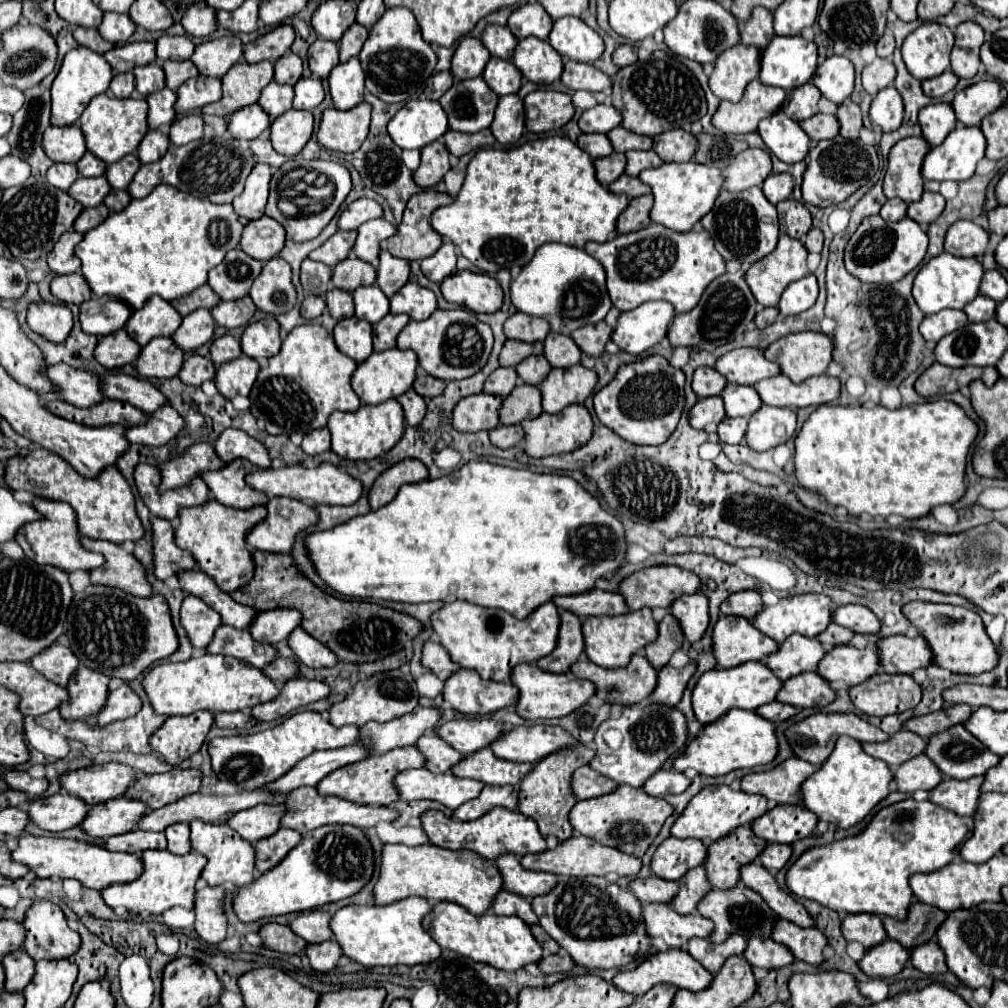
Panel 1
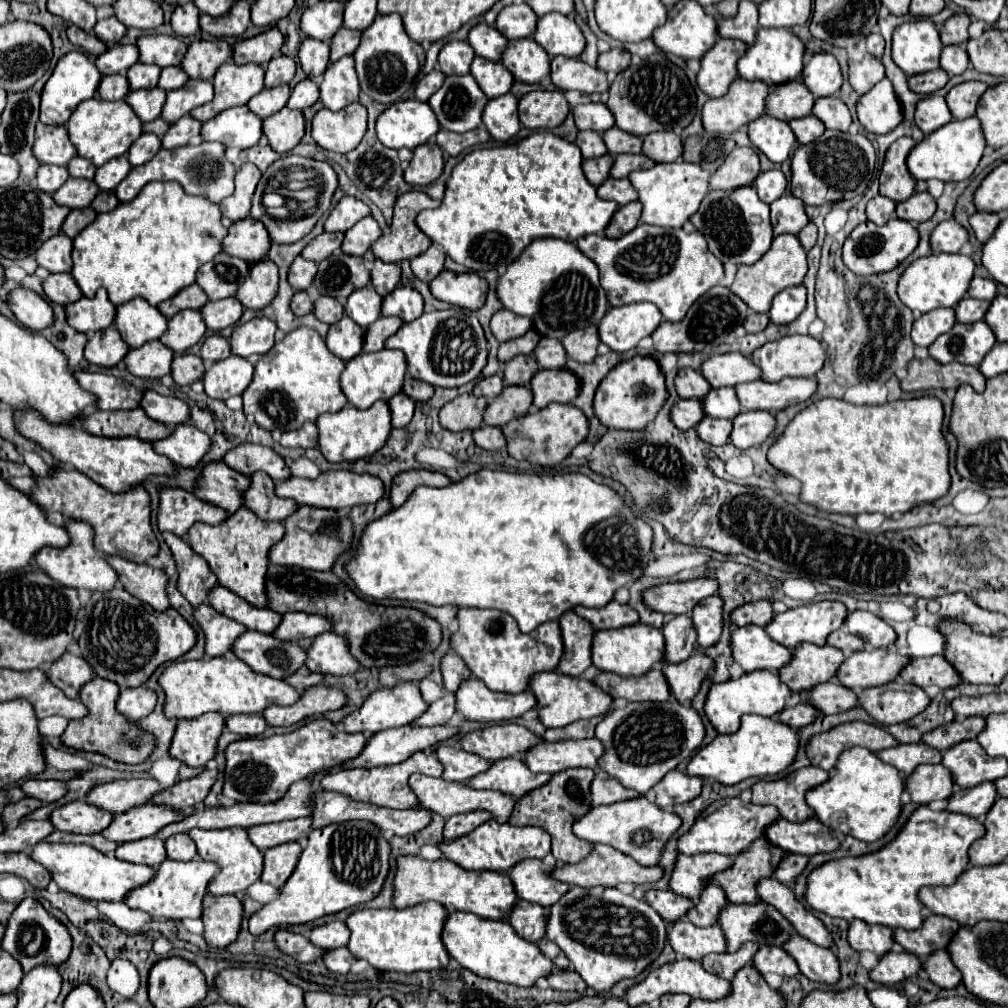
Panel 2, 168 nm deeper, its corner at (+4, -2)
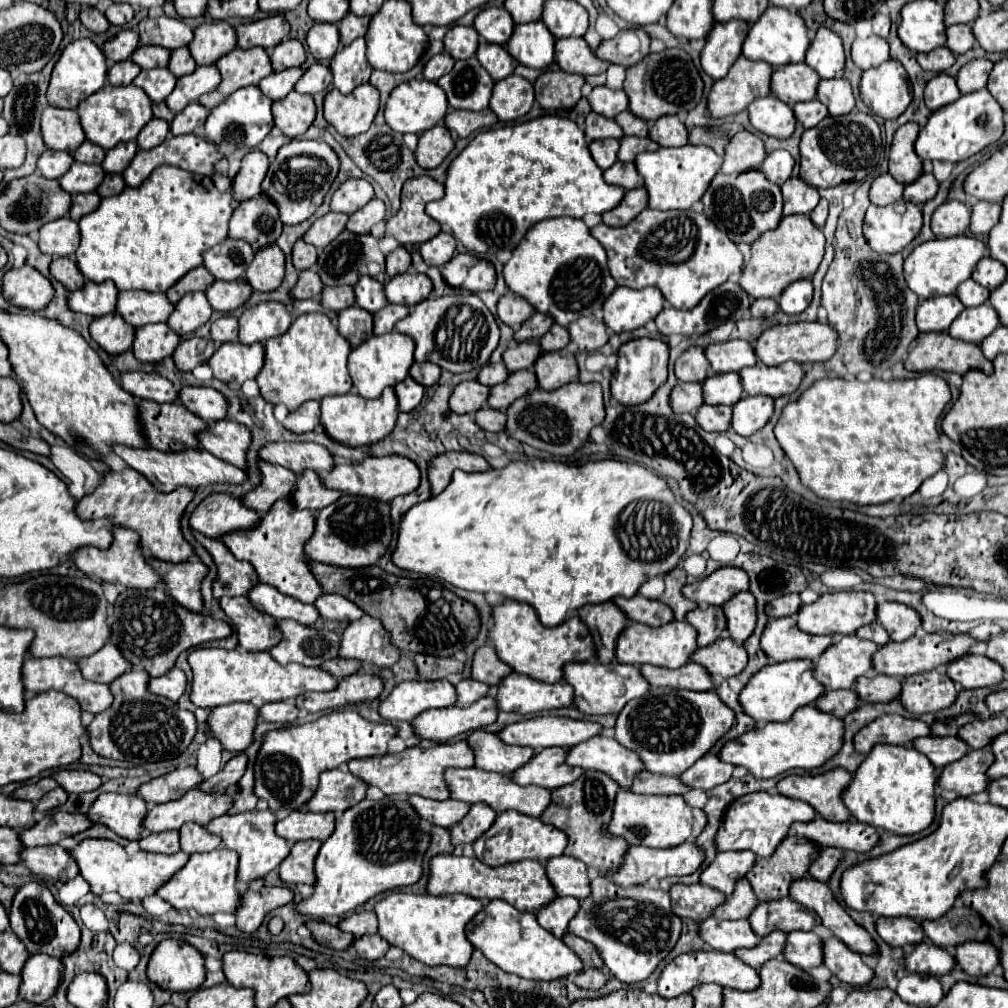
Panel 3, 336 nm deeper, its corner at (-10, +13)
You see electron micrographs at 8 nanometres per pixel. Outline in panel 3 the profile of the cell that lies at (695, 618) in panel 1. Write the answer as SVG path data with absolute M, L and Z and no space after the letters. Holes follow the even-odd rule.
M738 593L738 597L732 597L724 607L726 613L726 629L732 637L732 641L746 641L756 625L756 601L754 597L746 593Z

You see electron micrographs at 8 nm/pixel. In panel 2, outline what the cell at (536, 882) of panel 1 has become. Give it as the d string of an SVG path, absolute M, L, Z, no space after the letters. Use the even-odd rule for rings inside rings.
M524 860L524 864L516 864L508 876L512 878L516 894L522 900L540 906L552 906L570 890L568 884L552 878L552 870L552 860Z

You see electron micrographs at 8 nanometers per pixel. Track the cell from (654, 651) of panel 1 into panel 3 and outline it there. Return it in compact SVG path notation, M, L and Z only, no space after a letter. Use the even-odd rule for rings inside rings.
M696 607L686 613L686 621L694 625L698 633L698 647L714 643L726 629L726 617L722 607Z

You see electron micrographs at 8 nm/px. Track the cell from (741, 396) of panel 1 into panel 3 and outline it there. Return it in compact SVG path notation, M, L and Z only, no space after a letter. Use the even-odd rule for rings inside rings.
M738 373L710 375L702 383L702 389L706 405L734 405L742 399L742 383L738 381Z

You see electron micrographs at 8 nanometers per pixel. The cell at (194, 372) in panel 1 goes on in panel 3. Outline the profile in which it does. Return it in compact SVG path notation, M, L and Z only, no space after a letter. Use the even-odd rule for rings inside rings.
M190 337L190 339L184 339L176 347L172 359L174 359L174 363L176 363L176 367L180 371L192 371L196 365L200 365L200 363L206 361L206 355L202 355L202 351L198 347L200 341L202 339L198 339L198 337Z

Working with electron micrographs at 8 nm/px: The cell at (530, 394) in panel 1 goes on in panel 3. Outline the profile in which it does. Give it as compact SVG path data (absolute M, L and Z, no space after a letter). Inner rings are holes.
M530 369L510 373L510 377L504 383L490 389L488 405L492 409L506 411L518 397L524 397L526 393L532 393L534 389L538 389L538 379Z

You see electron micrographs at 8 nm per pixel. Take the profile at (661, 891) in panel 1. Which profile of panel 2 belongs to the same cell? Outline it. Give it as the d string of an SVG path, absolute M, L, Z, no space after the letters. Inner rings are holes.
M650 890L646 892L646 902L666 920L666 922L678 922L690 908L694 908L694 902L676 896L672 890Z

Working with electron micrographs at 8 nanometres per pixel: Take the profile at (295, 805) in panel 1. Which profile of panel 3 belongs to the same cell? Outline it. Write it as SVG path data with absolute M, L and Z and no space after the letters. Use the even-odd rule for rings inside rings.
M406 797L406 801L410 801L410 805L414 805L414 811L422 819L430 821L432 825L440 825L440 827L452 827L468 813L468 807L470 807L468 803L454 801L454 799L430 801L424 797Z

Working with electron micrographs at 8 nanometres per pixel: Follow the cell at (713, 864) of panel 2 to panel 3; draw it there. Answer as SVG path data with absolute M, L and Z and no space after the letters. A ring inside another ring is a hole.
M718 851L714 861L702 871L700 883L718 889L724 895L730 895L734 889L734 883L748 873L754 861L756 857L750 851L742 851L742 853Z

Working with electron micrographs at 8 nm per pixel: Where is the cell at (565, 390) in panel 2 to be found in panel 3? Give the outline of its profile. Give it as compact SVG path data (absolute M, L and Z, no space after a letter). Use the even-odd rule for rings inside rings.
M558 349L550 353L542 351L534 363L534 371L538 377L538 387L544 391L554 391L566 383L580 379L580 369L570 349Z

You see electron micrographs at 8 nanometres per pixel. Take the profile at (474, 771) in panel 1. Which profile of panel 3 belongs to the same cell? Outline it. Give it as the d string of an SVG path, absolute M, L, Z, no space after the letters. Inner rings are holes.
M548 747L542 749L538 753L534 753L534 757L522 765L522 769L516 769L512 773L512 779L518 785L538 785L544 789L556 789L562 785L568 785L572 781L576 781L584 769L574 769L570 765L566 765L566 749L564 747Z

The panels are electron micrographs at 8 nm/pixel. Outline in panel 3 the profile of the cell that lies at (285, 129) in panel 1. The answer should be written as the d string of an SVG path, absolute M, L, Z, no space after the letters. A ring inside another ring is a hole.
M290 91L288 97L272 105L272 115L276 127L290 139L302 137L316 117L316 105L310 95L300 95Z

